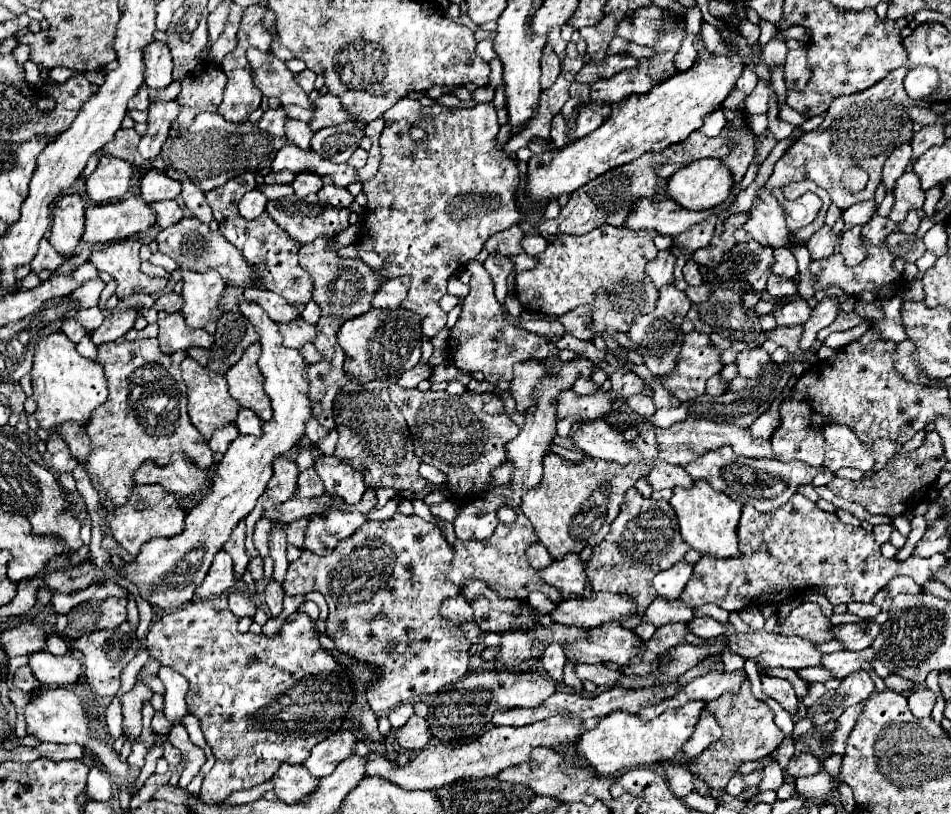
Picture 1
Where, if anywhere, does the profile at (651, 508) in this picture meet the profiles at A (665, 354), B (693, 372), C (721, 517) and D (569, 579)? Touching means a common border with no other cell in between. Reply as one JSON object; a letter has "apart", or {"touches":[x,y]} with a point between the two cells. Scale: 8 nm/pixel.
{"A":"apart","B":"apart","C":{"touches":[678,525]},"D":{"touches":[587,572]}}

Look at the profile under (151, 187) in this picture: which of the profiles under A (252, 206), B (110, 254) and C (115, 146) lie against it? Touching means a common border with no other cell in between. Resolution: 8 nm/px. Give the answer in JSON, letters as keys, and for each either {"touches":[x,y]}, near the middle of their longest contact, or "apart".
{"A":"apart","B":"apart","C":{"touches":[154,167]}}

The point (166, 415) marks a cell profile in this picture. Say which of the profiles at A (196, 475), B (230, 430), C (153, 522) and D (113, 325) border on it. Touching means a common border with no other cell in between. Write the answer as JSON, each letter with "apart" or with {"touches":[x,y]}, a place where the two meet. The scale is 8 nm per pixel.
{"A":{"touches":[168,463]},"B":{"touches":[210,447]},"C":{"touches":[129,497]},"D":{"touches":[110,341]}}

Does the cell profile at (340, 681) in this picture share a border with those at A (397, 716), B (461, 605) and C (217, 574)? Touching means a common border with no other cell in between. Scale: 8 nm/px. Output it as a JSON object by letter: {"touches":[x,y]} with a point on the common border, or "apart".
{"A":"apart","B":"apart","C":{"touches":[210,597]}}

